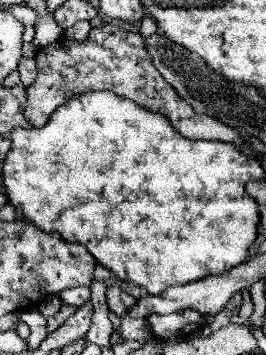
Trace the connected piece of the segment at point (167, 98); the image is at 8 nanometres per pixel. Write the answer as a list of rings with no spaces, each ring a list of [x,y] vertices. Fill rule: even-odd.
[[[104,24],[100,28],[92,28],[90,36],[82,42],[60,38],[36,52],[36,68],[38,76],[34,84],[26,88],[26,120],[32,126],[44,126],[52,112],[62,106],[72,96],[80,96],[82,92],[108,90],[128,98],[150,112],[162,112],[170,118],[172,126],[186,138],[206,138],[220,140],[240,146],[242,150],[250,150],[250,146],[242,140],[242,136],[220,120],[204,114],[196,114],[190,104],[186,104],[162,76],[158,76],[156,68],[150,64],[150,54],[144,50],[142,36],[128,32],[114,24]]]

